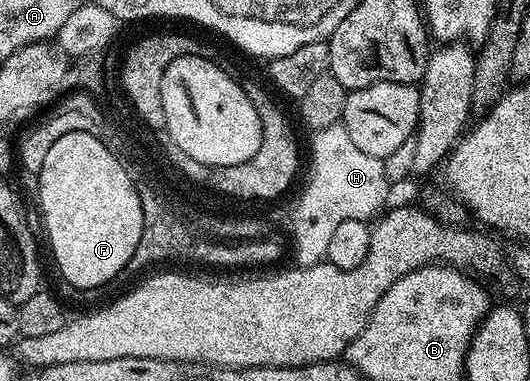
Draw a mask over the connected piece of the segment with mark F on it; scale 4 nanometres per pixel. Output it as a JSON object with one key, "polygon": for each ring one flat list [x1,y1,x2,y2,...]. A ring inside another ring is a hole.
{"polygon":[[74,131,58,139,47,152,38,174,40,209,44,212,44,229,52,244,52,257,65,283,76,289,96,289,114,280,119,273,123,274,144,230,144,212,139,193,124,169,123,160,92,133]]}

